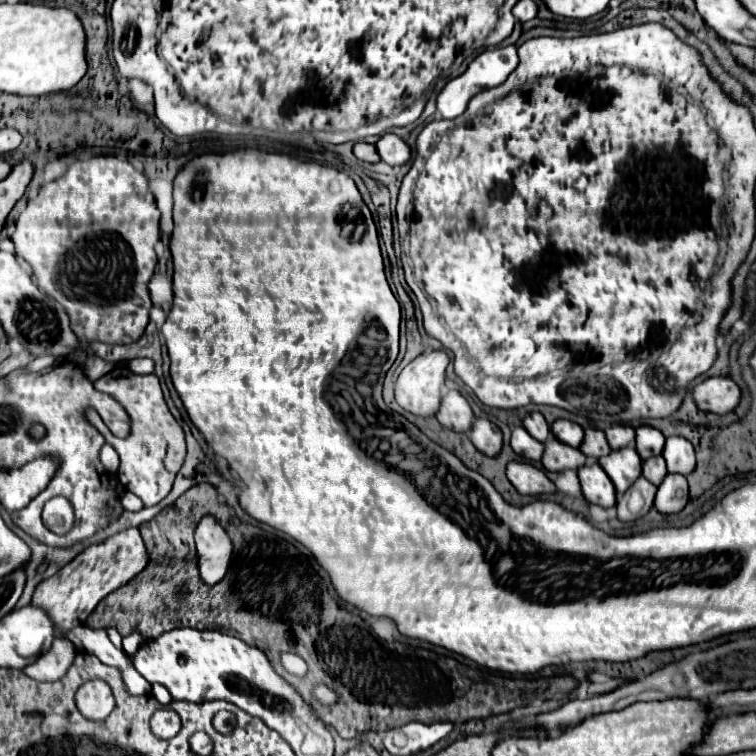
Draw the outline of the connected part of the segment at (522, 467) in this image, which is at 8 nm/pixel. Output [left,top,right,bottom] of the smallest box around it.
[507,460,555,494]

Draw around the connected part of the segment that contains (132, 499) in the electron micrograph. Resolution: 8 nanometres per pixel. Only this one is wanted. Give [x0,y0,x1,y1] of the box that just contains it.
[121,492,143,510]

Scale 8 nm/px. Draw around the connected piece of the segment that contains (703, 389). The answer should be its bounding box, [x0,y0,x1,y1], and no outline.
[693,378,741,414]

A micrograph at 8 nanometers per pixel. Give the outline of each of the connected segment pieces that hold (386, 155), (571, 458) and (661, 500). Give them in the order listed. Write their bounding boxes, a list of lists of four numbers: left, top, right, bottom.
[[375,134,411,166],[541,440,587,472],[655,474,689,514]]

